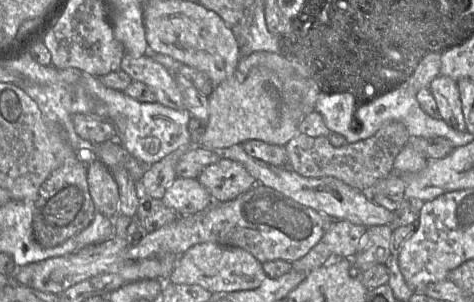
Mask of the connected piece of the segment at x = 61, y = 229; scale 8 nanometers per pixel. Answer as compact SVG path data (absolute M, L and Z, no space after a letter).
M77 155L69 157L39 189L32 220L33 238L43 248L57 247L86 229L95 213L87 183L87 165Z

